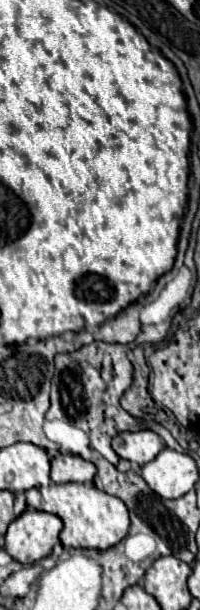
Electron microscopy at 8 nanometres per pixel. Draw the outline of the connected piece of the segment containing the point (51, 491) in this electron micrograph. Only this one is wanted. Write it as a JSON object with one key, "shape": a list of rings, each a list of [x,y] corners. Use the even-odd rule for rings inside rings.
{"shape":[[[51,484],[47,488],[33,488],[27,492],[27,504],[29,508],[51,512],[63,520],[63,530],[61,530],[61,544],[65,548],[93,548],[97,552],[105,552],[113,546],[117,546],[125,536],[129,534],[129,512],[127,506],[103,492],[97,490],[93,484]]]}

